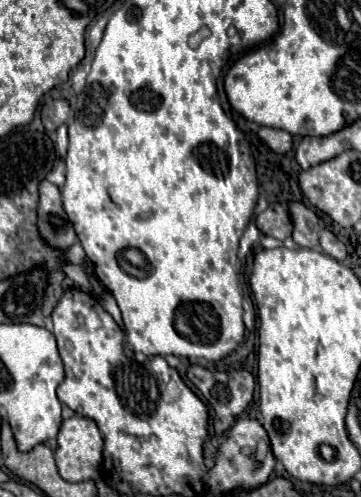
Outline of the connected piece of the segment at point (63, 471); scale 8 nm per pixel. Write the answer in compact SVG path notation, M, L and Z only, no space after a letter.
M74 415L62 421L58 433L56 467L64 481L100 479L102 435L92 419Z

